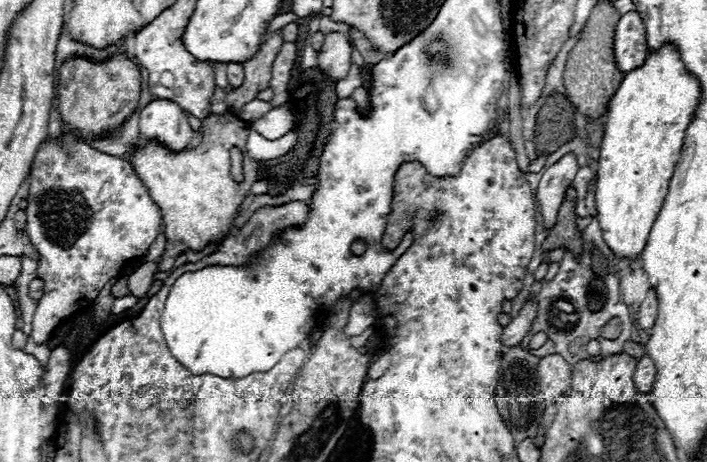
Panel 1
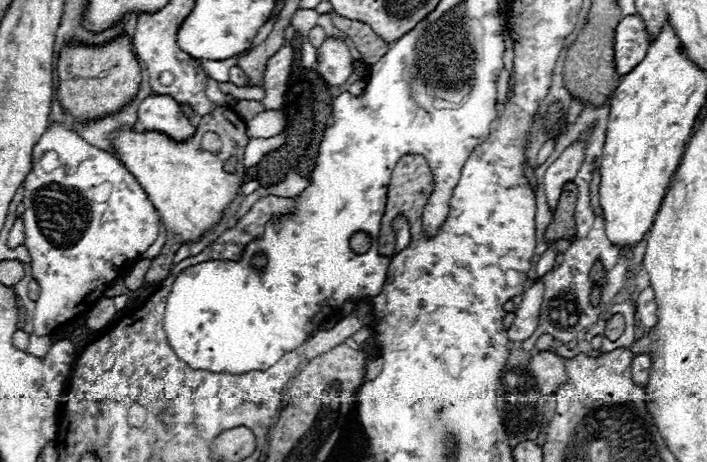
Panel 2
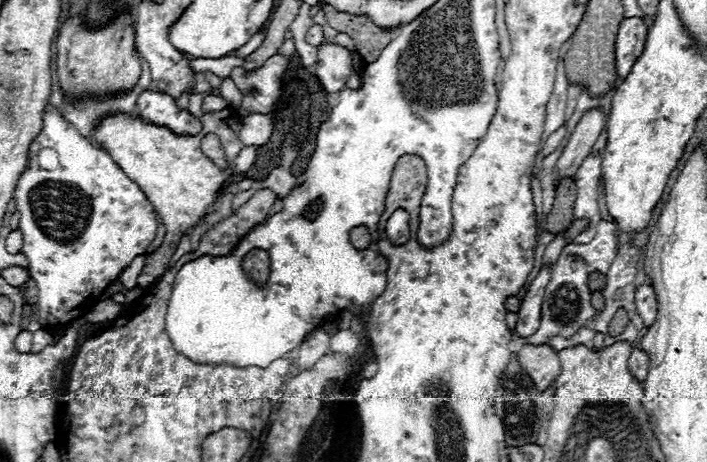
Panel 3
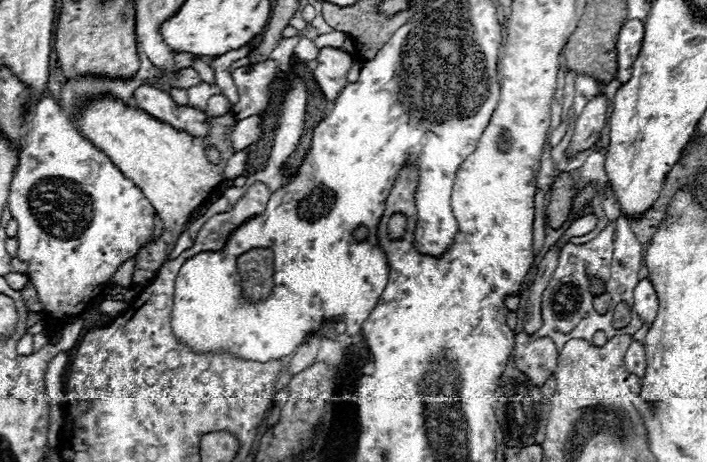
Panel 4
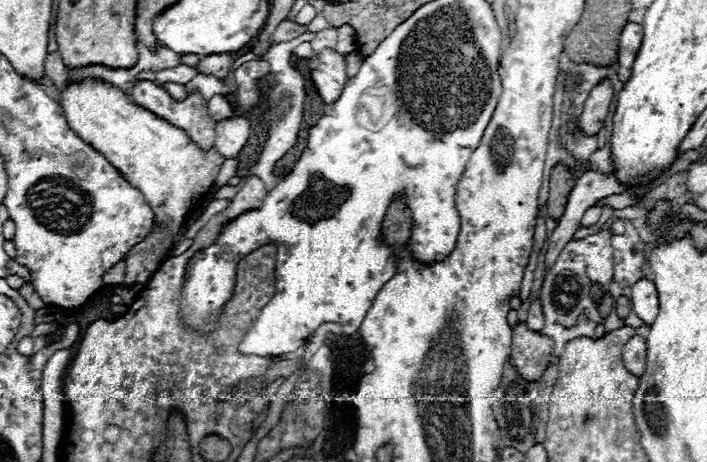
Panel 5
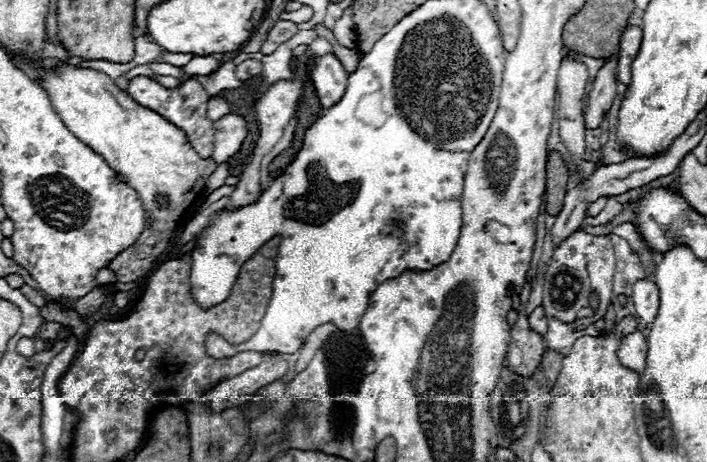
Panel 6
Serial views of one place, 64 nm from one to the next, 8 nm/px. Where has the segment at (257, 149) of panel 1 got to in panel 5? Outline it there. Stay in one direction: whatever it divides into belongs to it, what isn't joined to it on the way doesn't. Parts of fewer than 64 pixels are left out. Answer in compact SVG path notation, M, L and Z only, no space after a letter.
M236 158L224 160L224 164L222 164L222 168L220 168L220 172L218 172L212 188L220 188L220 186L228 184L228 180L230 180L232 176L236 176L236 166L238 166L238 160L236 160Z

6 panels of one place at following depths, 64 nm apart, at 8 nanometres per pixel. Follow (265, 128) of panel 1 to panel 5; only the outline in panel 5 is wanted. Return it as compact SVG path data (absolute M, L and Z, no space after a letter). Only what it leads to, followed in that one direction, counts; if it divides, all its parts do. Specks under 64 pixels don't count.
M224 118L216 122L216 152L224 158L234 158L250 136L248 118Z

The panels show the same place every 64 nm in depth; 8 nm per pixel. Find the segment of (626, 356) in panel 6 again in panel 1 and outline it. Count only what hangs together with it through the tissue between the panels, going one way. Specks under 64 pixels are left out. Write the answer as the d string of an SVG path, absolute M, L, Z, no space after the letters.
M642 356L638 358L636 370L634 370L634 384L642 394L648 394L652 390L652 382L656 376L656 366L654 360L650 356Z

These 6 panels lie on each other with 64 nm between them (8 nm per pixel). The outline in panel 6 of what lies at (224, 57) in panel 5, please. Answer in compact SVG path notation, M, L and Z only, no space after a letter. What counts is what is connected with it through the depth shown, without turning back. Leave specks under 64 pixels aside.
M194 56L186 66L182 66L182 70L188 76L206 76L218 68L220 68L220 60L212 56Z

